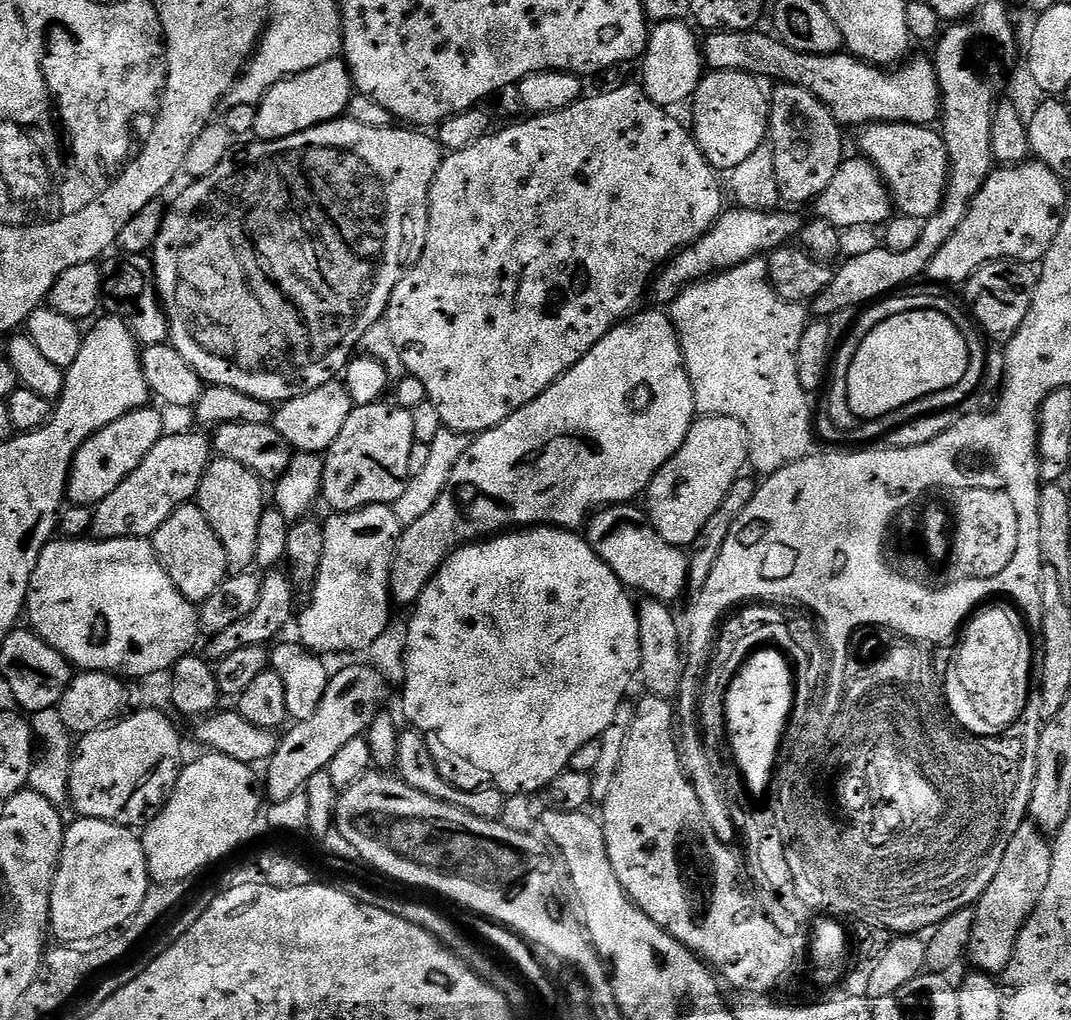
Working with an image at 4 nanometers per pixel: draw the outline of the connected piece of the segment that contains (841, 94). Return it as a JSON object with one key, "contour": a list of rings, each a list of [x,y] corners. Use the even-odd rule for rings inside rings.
{"contour":[[[709,31],[705,35],[708,37],[703,37],[702,40],[703,63],[714,72],[745,72],[765,81],[768,79],[772,80],[771,82],[802,86],[828,107],[830,114],[841,126],[885,122],[932,126],[941,119],[940,87],[936,77],[936,65],[931,59],[909,59],[885,71],[883,67],[866,64],[851,54],[819,56],[809,52],[795,52],[775,35],[767,36],[760,31]]]}

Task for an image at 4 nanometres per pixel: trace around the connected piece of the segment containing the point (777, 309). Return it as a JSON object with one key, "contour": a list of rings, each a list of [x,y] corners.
{"contour":[[[764,258],[747,260],[741,264],[735,264],[732,268],[726,268],[722,272],[717,272],[703,280],[695,281],[677,291],[672,303],[667,305],[666,311],[671,319],[672,325],[676,328],[676,334],[680,337],[680,351],[684,353],[684,369],[690,378],[690,386],[694,390],[695,408],[699,415],[722,416],[734,418],[735,421],[742,422],[748,436],[748,461],[751,468],[764,475],[772,475],[787,464],[793,464],[802,457],[811,453],[812,448],[812,414],[810,412],[809,393],[802,390],[802,382],[798,382],[798,342],[802,342],[804,329],[810,323],[810,312],[803,303],[795,300],[783,300],[772,287],[771,280],[768,279],[768,261]]]}

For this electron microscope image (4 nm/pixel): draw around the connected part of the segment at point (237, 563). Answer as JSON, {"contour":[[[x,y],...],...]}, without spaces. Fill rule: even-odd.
{"contour":[[[213,458],[207,461],[204,477],[195,499],[206,514],[218,542],[226,550],[229,573],[247,572],[256,563],[254,550],[258,547],[258,521],[262,518],[266,501],[265,485],[242,462],[230,462],[230,458]]]}

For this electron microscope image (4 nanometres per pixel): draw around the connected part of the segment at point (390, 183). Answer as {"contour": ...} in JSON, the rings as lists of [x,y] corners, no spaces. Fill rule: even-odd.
{"contour":[[[341,118],[332,120],[329,124],[319,124],[305,132],[290,134],[290,138],[282,138],[281,140],[256,140],[255,142],[251,142],[252,144],[246,145],[241,152],[236,150],[229,154],[218,166],[218,170],[193,179],[191,181],[192,185],[173,202],[172,208],[170,204],[170,207],[164,213],[164,225],[158,234],[156,247],[154,249],[156,291],[160,294],[160,303],[164,305],[164,313],[168,315],[168,338],[172,347],[178,350],[178,354],[182,354],[182,358],[186,358],[188,365],[200,375],[205,385],[217,384],[218,386],[230,386],[242,394],[250,394],[255,400],[283,402],[285,400],[298,398],[310,390],[318,390],[318,386],[328,384],[332,380],[337,379],[338,374],[345,371],[349,361],[353,359],[354,353],[357,351],[360,339],[366,334],[366,330],[368,330],[370,326],[373,326],[373,324],[385,319],[388,303],[390,302],[390,294],[394,290],[396,283],[401,280],[404,273],[407,272],[413,264],[417,264],[420,260],[420,256],[424,253],[426,234],[428,233],[428,192],[432,189],[432,179],[436,171],[439,170],[442,159],[442,147],[437,137],[432,134],[427,136],[424,132],[427,131],[413,130],[408,126],[393,126],[390,128],[362,126],[353,120]]]}

